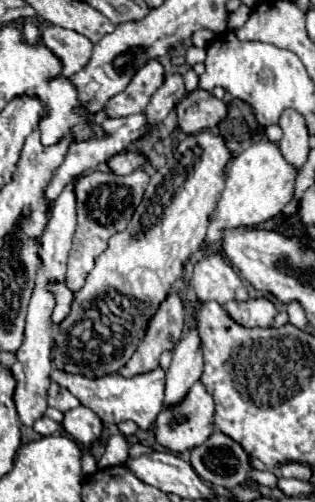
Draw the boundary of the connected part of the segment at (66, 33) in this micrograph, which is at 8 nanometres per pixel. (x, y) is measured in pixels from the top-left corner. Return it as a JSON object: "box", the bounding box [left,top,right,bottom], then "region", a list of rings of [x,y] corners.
{"box":[41,26,93,78],"region":[[[47,26],[41,34],[41,42],[61,60],[61,78],[79,72],[89,62],[93,50],[93,42],[87,36],[61,26]]]}

